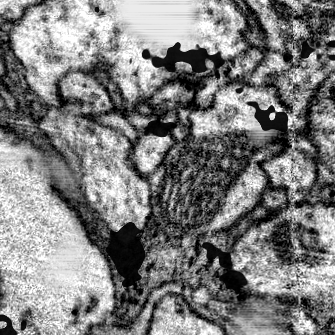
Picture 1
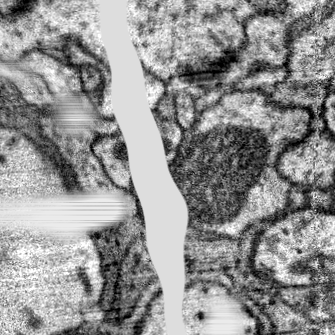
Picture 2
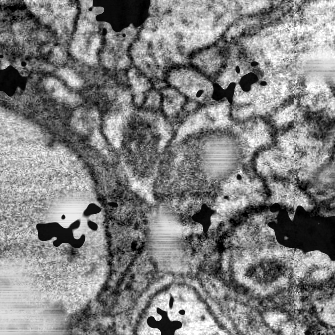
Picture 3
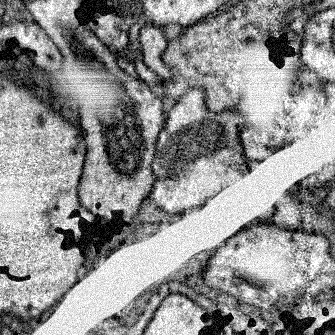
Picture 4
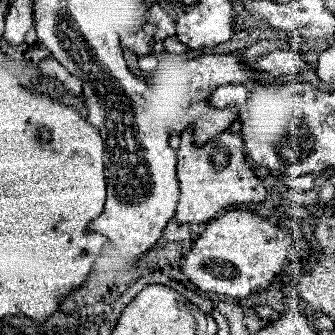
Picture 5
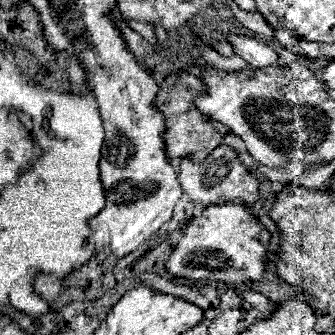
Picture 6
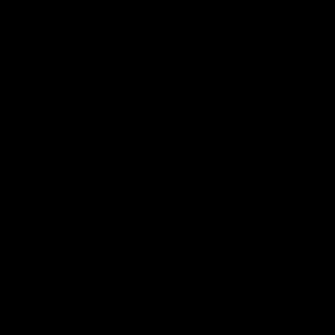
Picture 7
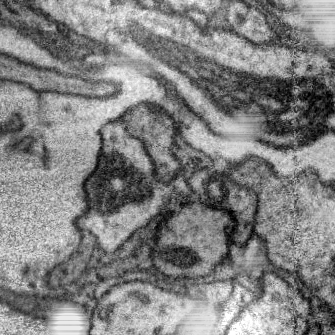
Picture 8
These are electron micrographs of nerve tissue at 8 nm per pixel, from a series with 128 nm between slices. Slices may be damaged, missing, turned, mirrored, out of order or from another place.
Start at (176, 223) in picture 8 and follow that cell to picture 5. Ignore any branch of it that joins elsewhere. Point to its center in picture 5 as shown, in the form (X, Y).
(239, 253)

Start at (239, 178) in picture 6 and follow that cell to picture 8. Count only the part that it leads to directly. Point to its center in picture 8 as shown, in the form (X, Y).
(215, 190)

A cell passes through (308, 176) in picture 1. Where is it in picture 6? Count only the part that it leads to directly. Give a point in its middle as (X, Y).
(283, 114)

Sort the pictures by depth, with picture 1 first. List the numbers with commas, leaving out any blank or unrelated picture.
1, 2, 3, 4, 5, 6, 8

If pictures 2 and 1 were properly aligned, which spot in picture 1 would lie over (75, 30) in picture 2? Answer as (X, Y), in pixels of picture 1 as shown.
(99, 28)

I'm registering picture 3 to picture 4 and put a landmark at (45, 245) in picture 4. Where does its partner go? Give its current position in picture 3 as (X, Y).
(54, 257)

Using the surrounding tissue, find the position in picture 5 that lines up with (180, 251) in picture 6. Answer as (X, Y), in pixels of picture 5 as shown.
(182, 256)

